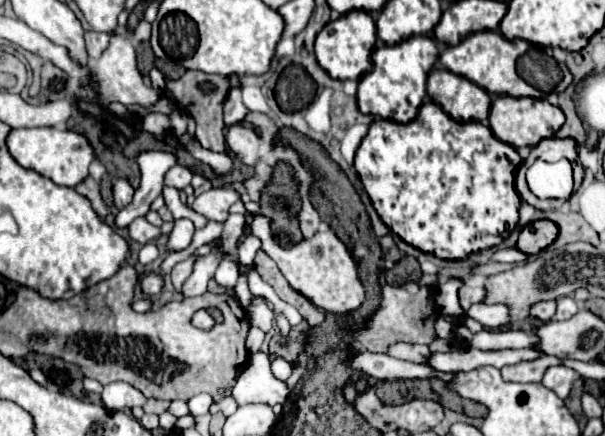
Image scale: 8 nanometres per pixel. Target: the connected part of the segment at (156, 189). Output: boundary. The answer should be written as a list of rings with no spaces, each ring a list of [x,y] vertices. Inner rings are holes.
[[[142,152],[136,162],[140,166],[140,186],[134,200],[114,216],[116,228],[126,228],[134,218],[146,216],[152,200],[162,194],[162,178],[176,164],[176,158],[168,152]]]

